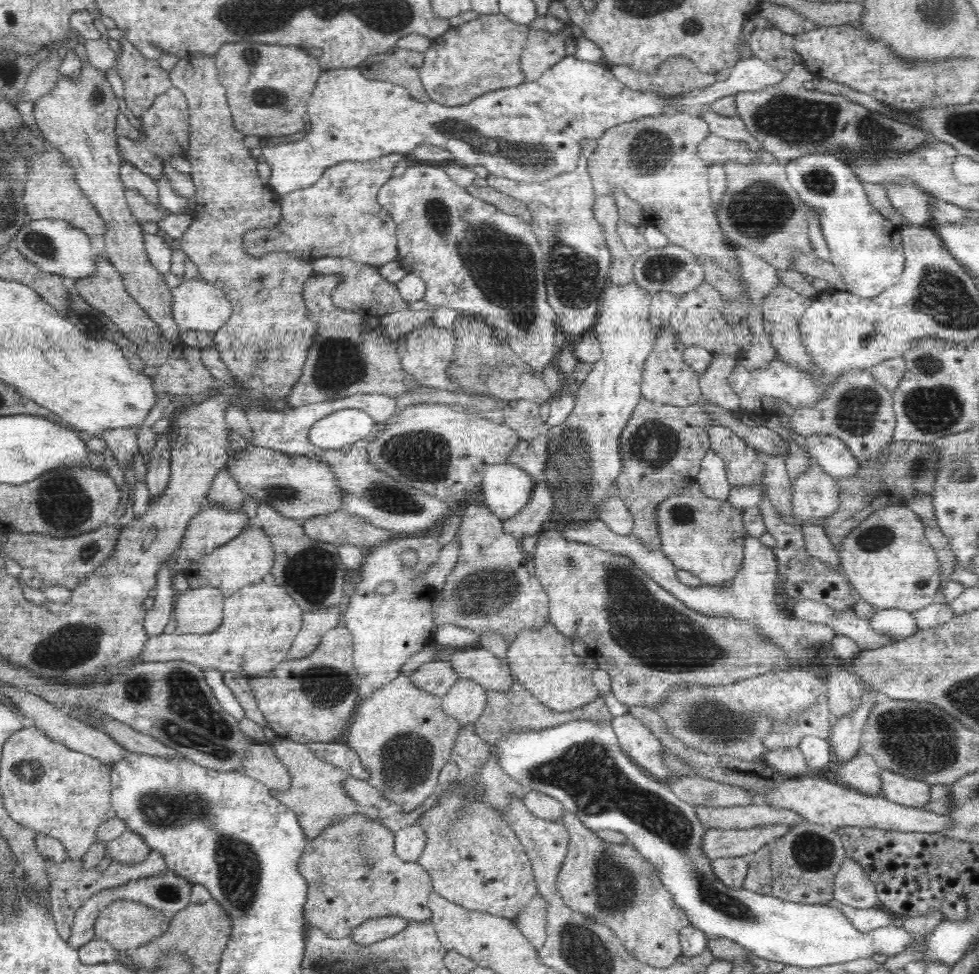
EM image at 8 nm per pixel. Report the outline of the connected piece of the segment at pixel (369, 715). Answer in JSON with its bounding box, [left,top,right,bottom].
[346,674,460,812]

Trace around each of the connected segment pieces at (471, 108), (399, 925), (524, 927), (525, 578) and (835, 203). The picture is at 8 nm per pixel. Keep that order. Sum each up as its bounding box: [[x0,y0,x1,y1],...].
[[262,56,786,197],[350,916,408,946],[515,893,546,952],[429,489,550,644],[784,154,906,299]]

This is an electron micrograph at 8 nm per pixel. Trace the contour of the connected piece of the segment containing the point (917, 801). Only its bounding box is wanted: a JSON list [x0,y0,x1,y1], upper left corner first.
[880,769,930,808]

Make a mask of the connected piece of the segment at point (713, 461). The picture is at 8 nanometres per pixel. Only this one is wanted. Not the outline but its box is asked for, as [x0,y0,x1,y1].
[696,455,728,500]

